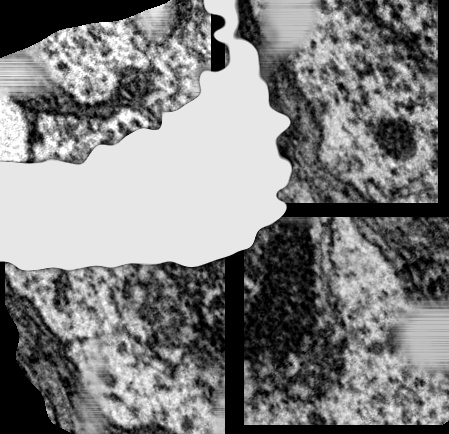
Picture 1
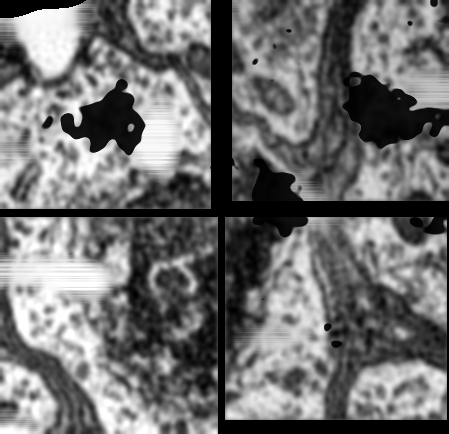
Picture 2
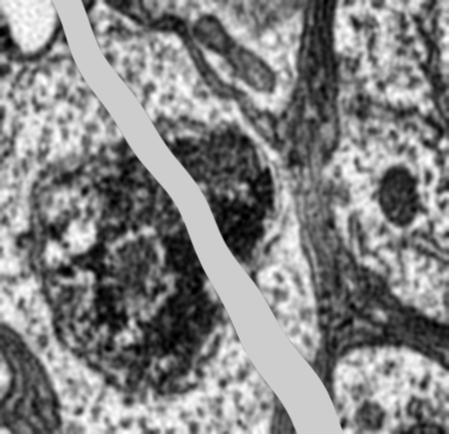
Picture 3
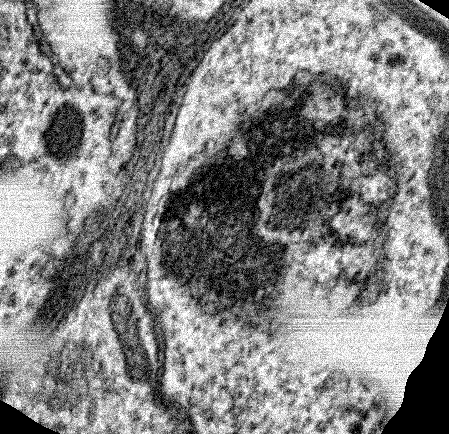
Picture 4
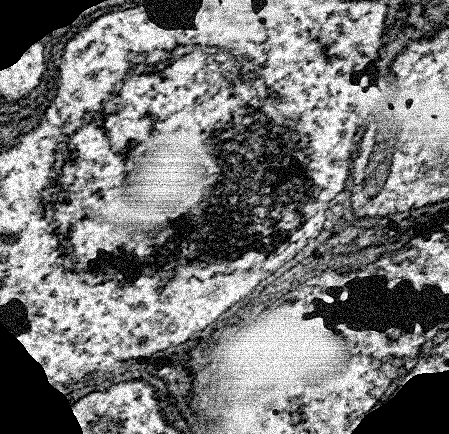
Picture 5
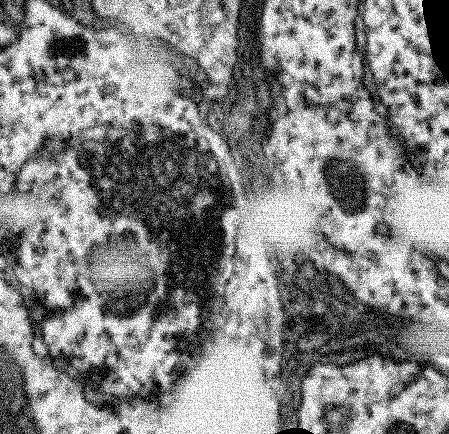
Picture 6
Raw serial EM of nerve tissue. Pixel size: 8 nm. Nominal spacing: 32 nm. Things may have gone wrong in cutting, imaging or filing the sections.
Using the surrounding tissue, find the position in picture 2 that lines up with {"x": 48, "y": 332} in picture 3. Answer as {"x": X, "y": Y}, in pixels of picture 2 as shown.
{"x": 88, "y": 360}

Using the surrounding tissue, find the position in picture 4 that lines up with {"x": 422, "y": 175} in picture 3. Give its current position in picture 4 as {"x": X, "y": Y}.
{"x": 35, "y": 135}

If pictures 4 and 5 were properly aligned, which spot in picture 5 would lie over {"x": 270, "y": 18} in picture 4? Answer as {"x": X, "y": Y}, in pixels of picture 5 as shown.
{"x": 87, "y": 344}

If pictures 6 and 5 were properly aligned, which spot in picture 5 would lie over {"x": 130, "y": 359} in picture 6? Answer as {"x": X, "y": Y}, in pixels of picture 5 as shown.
{"x": 86, "y": 216}

